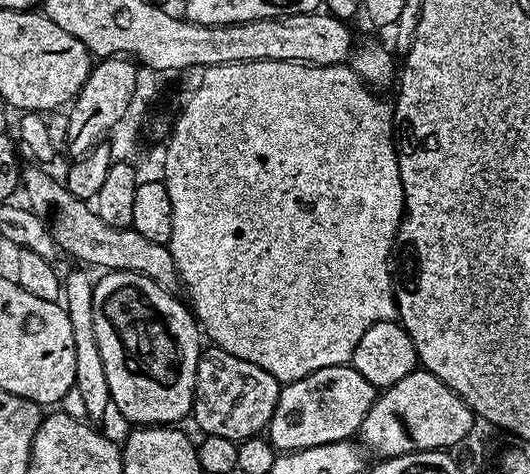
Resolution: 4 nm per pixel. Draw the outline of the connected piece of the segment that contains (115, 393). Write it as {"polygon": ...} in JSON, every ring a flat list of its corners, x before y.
{"polygon":[[108,271,95,282,92,321,104,373,108,377,110,402,130,425,178,425,194,406,194,382,200,354,200,328,187,304,177,294,160,289,156,281,135,271]]}

